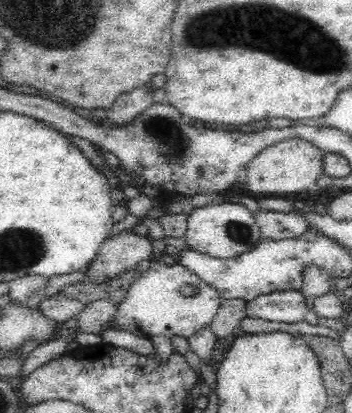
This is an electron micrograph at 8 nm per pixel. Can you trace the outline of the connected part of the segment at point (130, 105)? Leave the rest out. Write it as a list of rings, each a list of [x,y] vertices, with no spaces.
[[[147,85],[136,87],[115,99],[108,110],[106,122],[117,126],[127,125],[154,103],[153,88]]]

